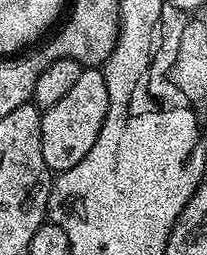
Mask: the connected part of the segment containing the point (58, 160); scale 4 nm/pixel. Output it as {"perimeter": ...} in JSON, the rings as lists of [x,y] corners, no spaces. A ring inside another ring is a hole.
{"perimeter":[[[86,67],[79,73],[74,87],[56,105],[41,111],[43,161],[47,161],[50,171],[60,173],[67,169],[75,169],[75,165],[79,165],[79,161],[83,161],[83,157],[91,153],[91,145],[95,145],[99,129],[103,129],[108,108],[109,98],[104,70]]]}

